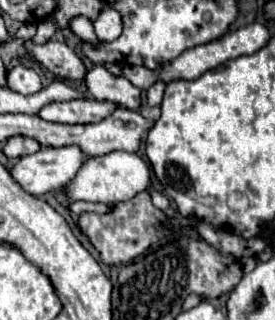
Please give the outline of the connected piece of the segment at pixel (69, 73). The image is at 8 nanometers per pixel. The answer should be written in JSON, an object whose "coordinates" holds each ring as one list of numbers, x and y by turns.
{"coordinates":[[26,41,26,49,36,61,40,61,56,77,82,81,88,73,84,61,66,43,50,41,50,43,44,43,42,47,38,47,32,41]]}

